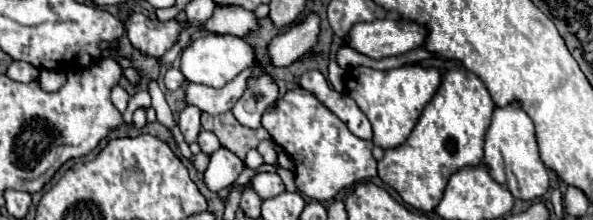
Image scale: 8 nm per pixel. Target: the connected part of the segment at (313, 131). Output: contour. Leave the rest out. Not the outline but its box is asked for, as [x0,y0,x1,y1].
[262,87,376,201]

